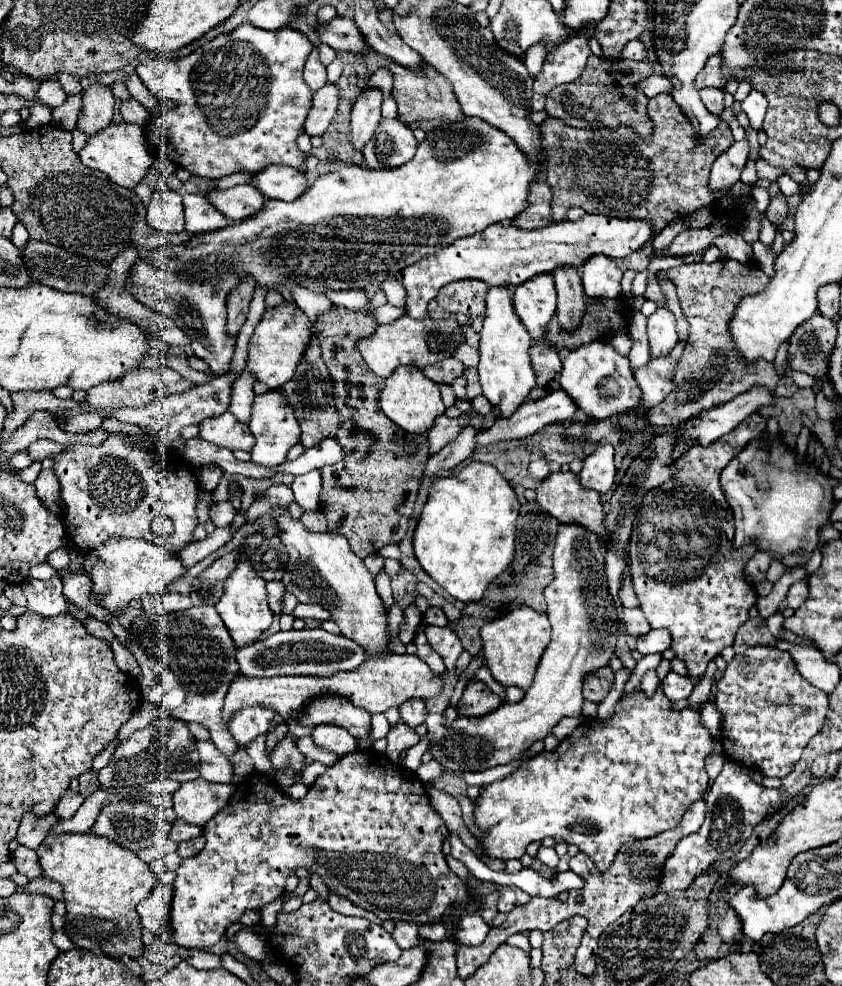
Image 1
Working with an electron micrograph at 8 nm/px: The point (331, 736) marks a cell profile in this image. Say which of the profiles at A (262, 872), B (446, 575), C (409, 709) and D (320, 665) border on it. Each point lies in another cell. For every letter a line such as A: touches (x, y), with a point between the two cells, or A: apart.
A: touches (349, 753)
B: apart
C: apart
D: apart

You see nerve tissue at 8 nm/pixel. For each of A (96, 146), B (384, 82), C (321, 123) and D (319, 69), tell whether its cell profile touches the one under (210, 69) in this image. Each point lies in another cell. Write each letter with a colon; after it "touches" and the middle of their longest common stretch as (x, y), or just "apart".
A: touches (146, 143)
B: apart
C: touches (308, 113)
D: touches (303, 70)

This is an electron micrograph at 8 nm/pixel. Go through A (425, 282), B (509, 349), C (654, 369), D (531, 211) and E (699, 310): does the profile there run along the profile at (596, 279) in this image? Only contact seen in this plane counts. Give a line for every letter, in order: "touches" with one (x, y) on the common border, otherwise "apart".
A: touches (598, 253)
B: apart
C: apart
D: apart
E: apart

